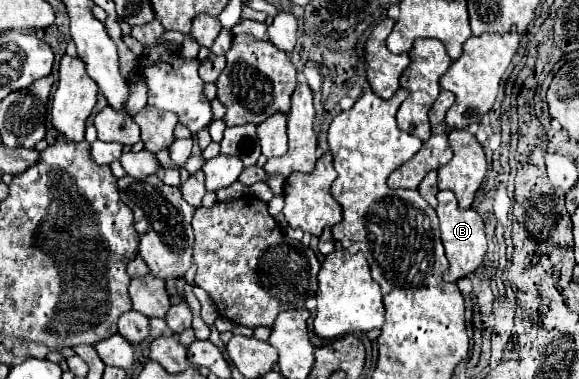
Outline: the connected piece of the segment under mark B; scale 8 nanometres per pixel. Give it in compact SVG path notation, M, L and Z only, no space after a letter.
M440 191L438 193L438 207L436 207L438 219L440 219L440 231L442 231L442 243L446 249L446 257L450 263L448 273L444 273L446 283L456 283L462 277L468 277L474 273L484 255L486 255L486 233L484 233L484 221L474 209L460 211L456 195L452 191Z

